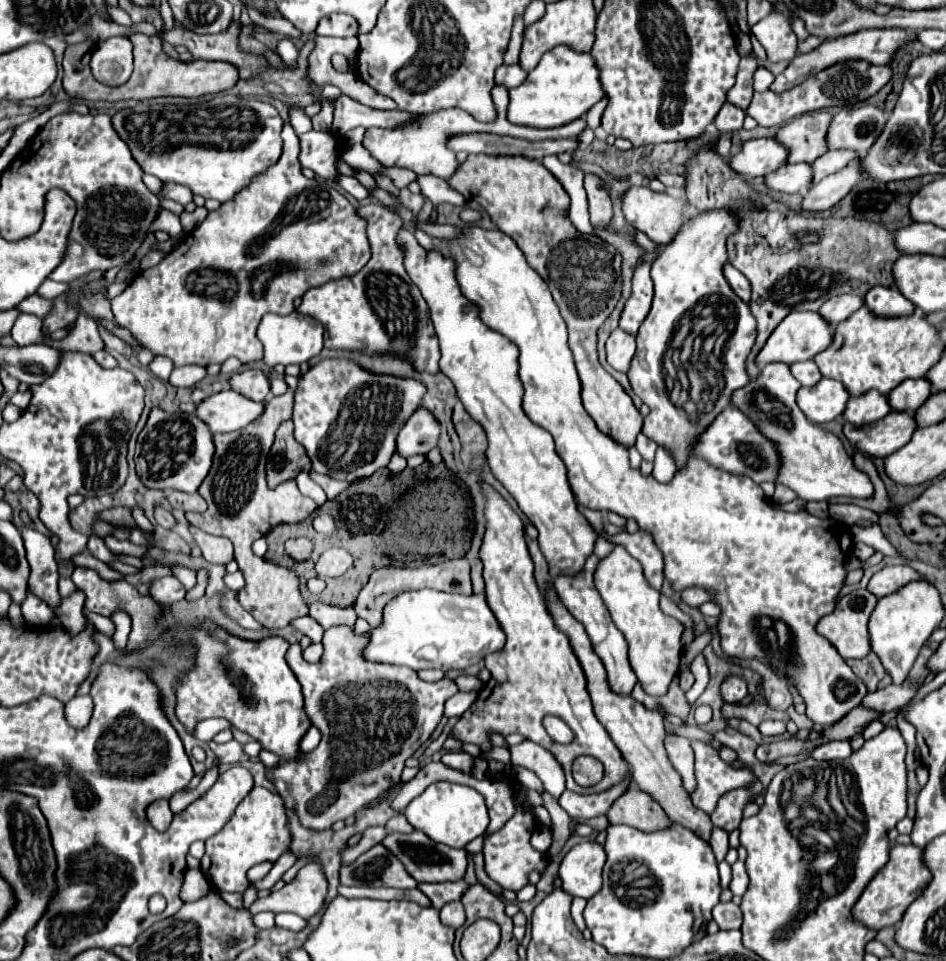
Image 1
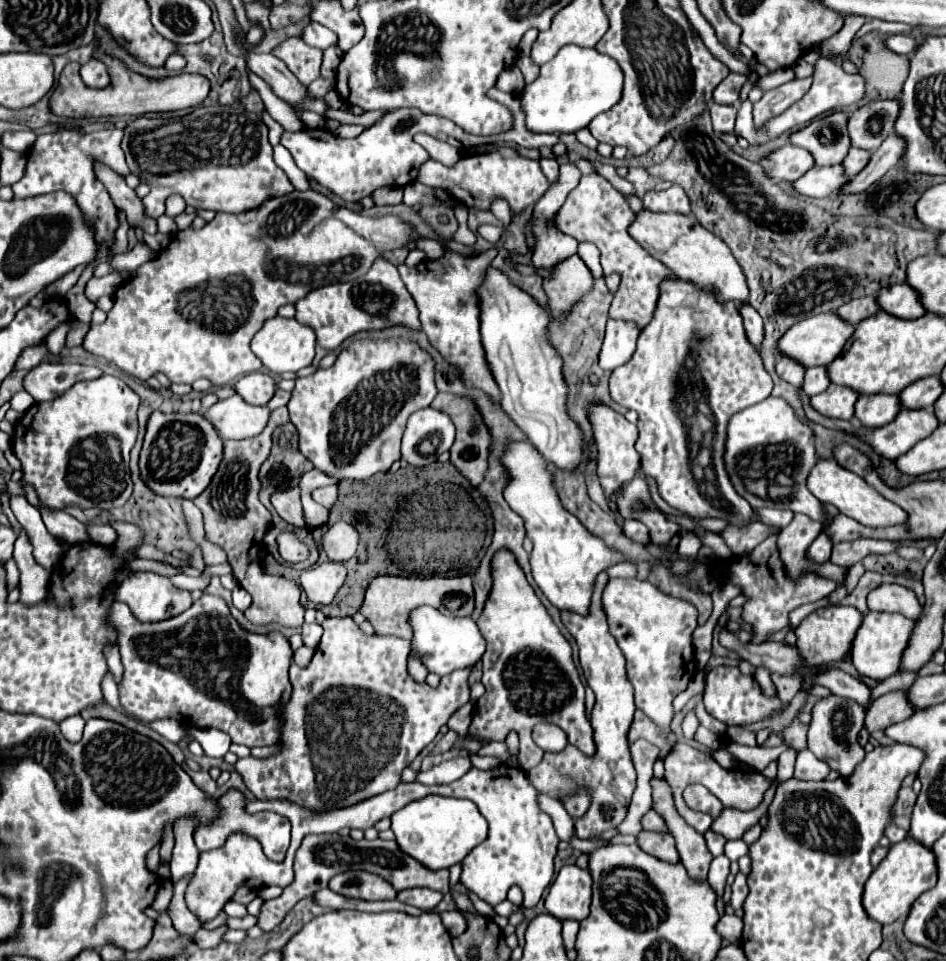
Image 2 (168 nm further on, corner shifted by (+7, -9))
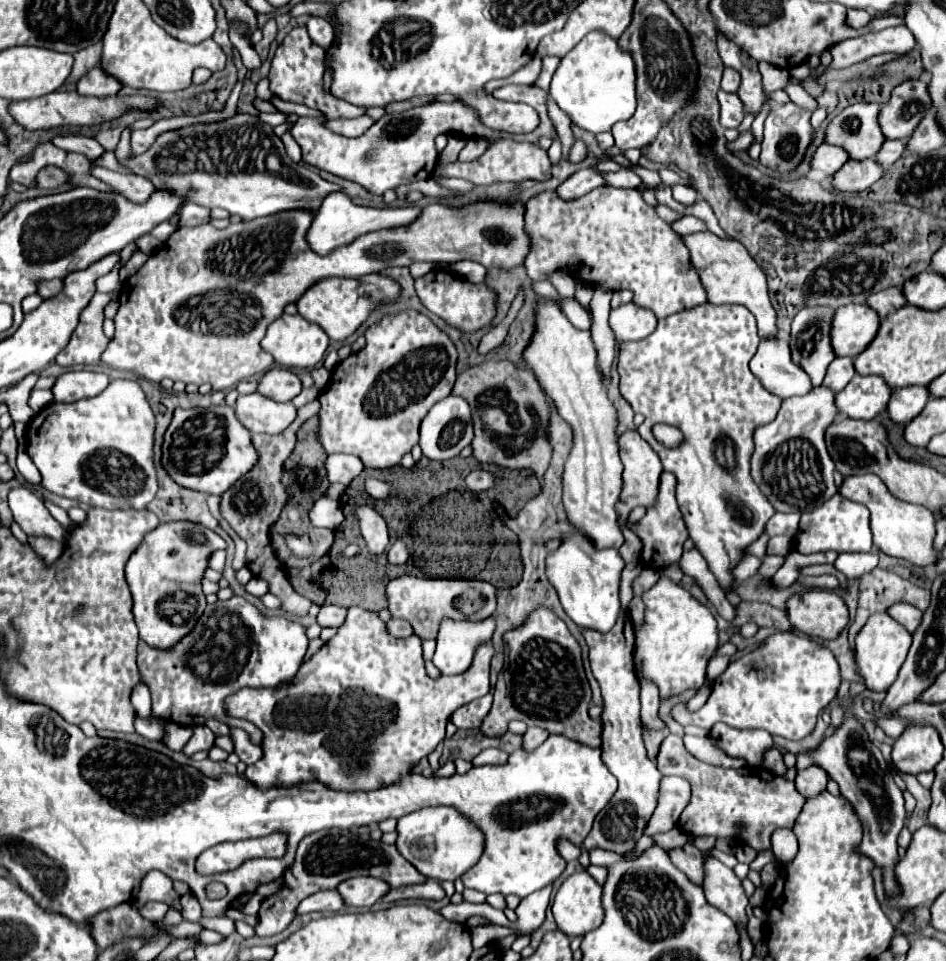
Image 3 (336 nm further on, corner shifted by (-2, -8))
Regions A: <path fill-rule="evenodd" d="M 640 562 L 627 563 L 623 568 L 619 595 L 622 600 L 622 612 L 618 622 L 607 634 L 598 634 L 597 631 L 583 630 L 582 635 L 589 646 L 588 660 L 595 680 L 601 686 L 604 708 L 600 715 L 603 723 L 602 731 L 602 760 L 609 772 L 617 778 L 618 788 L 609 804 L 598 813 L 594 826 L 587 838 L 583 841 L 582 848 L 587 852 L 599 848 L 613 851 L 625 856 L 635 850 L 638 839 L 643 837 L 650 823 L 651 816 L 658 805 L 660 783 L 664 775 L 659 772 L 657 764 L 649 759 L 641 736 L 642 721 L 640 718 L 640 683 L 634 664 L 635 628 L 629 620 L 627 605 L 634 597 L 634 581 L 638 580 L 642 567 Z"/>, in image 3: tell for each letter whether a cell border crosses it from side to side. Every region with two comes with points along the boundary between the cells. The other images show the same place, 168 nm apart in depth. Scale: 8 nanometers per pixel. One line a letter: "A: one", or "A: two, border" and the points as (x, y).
A: one

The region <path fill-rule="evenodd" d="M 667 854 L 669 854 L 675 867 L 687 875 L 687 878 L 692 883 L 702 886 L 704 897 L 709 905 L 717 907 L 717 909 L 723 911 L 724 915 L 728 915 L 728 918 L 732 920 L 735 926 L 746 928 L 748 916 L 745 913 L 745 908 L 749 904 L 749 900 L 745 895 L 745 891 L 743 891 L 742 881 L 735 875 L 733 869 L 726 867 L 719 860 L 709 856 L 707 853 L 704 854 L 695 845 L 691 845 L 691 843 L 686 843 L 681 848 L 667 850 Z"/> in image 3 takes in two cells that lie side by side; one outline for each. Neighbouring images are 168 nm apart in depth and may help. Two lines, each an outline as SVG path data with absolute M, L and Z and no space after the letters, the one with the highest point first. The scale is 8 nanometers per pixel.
M686 843L684 847L667 850L667 854L671 858L675 867L687 875L687 878L696 885L703 886L706 872L704 869L704 853L695 845Z
M707 853L704 854L704 869L706 878L702 888L707 903L728 915L735 926L746 928L748 916L745 908L749 900L743 891L742 881L733 869Z

